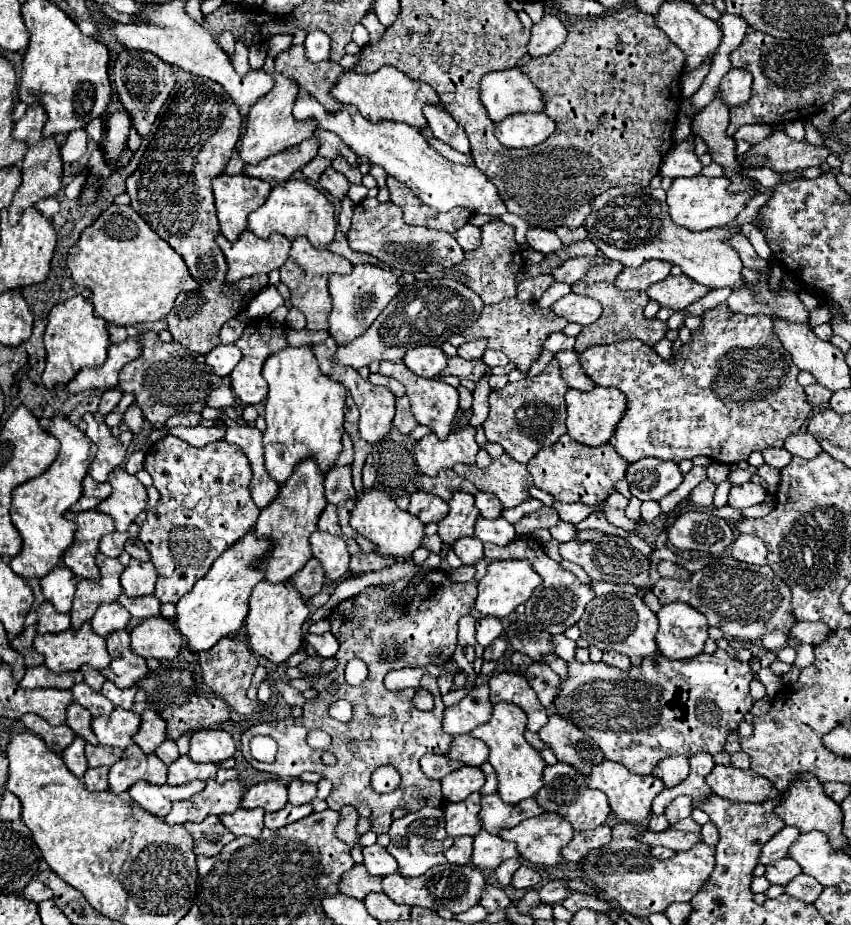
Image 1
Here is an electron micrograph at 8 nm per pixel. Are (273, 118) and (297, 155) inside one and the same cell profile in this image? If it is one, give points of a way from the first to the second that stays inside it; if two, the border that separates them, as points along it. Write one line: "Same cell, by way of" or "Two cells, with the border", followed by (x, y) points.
Two cells, with the border (245, 165), (259, 164), (262, 160), (275, 156), (313, 137)

